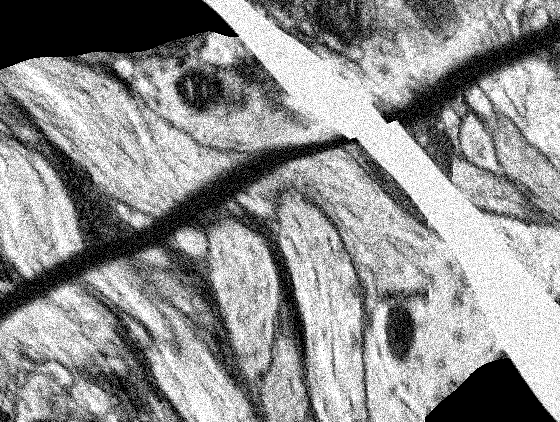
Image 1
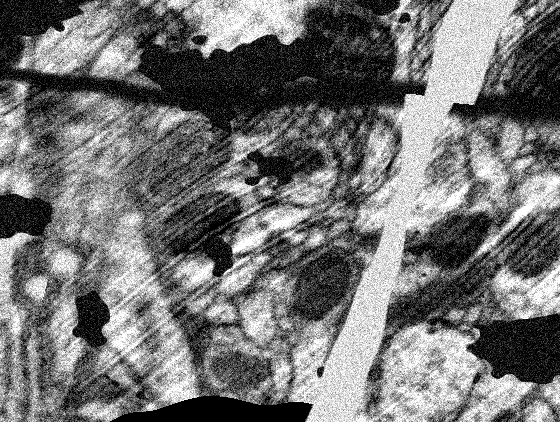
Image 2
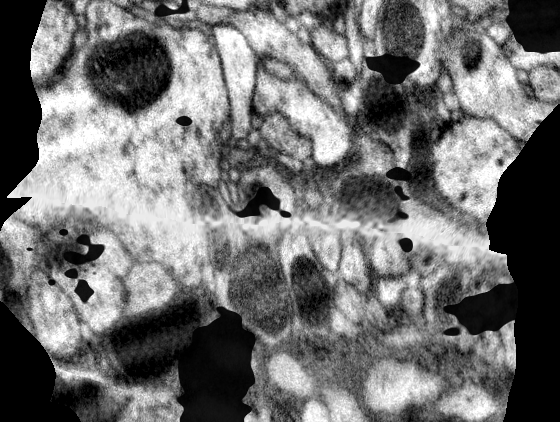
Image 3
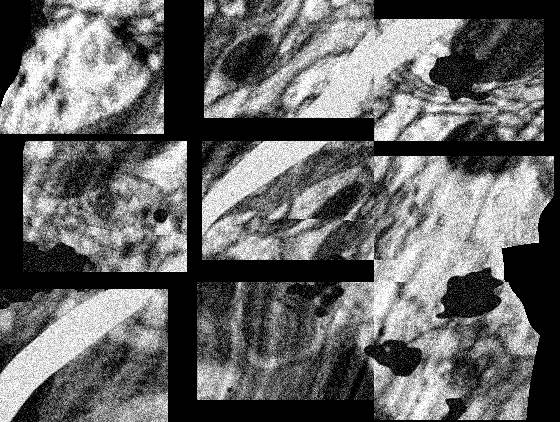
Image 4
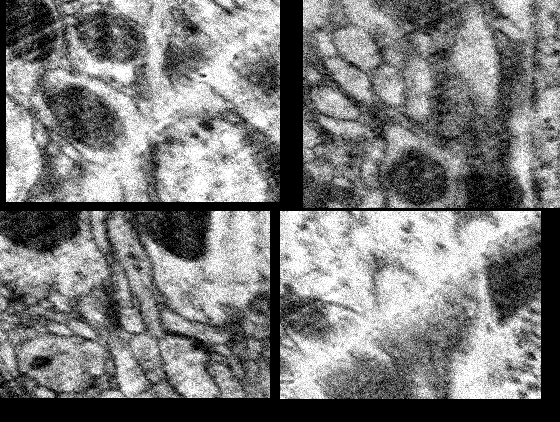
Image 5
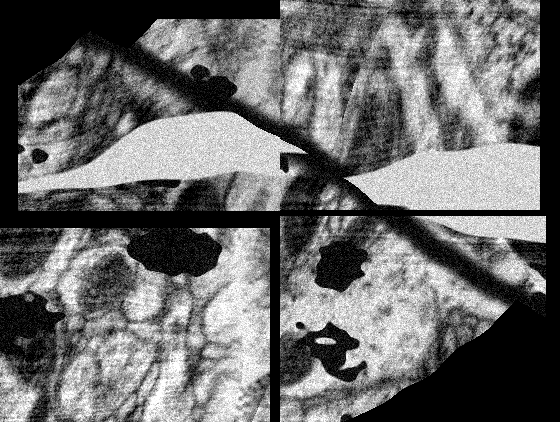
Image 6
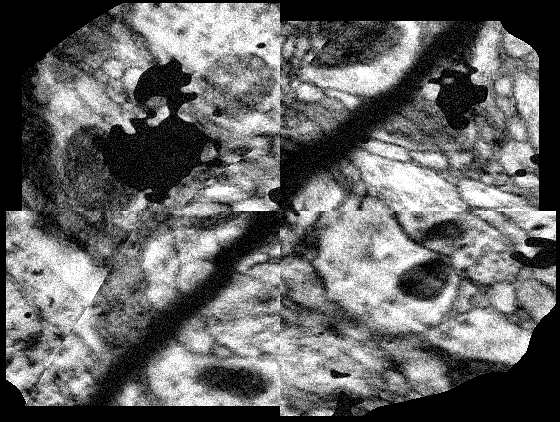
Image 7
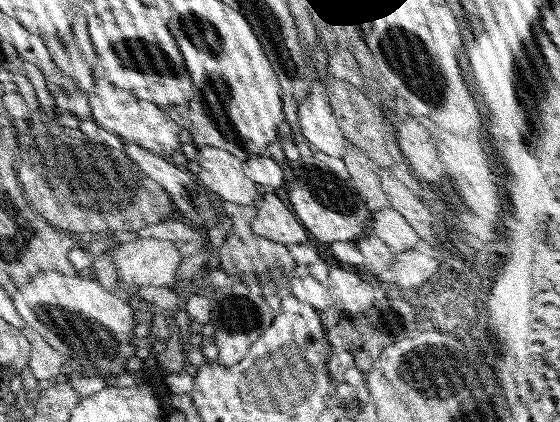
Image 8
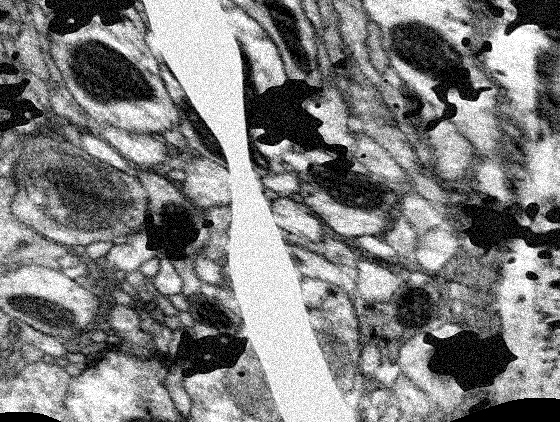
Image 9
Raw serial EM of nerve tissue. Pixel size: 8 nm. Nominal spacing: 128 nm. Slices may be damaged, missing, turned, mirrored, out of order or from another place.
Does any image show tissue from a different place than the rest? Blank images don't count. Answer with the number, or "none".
1

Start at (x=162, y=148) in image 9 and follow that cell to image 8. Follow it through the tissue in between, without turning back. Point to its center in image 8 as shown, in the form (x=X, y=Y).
(x=140, y=123)

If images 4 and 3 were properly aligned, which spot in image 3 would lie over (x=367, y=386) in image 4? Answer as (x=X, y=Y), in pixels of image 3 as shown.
(x=156, y=330)

